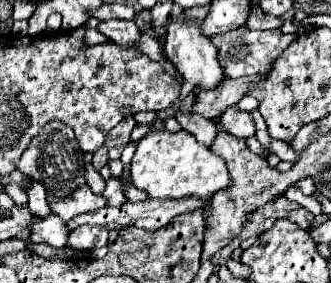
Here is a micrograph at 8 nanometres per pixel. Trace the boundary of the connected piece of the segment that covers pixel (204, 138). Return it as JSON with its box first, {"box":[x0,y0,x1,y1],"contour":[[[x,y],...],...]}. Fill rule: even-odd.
{"box":[176,111,216,145],"contour":[[[182,111],[176,113],[176,119],[184,131],[188,131],[198,139],[198,143],[210,145],[212,139],[216,137],[216,123],[212,123],[212,119],[206,119],[196,113],[182,113]]]}

